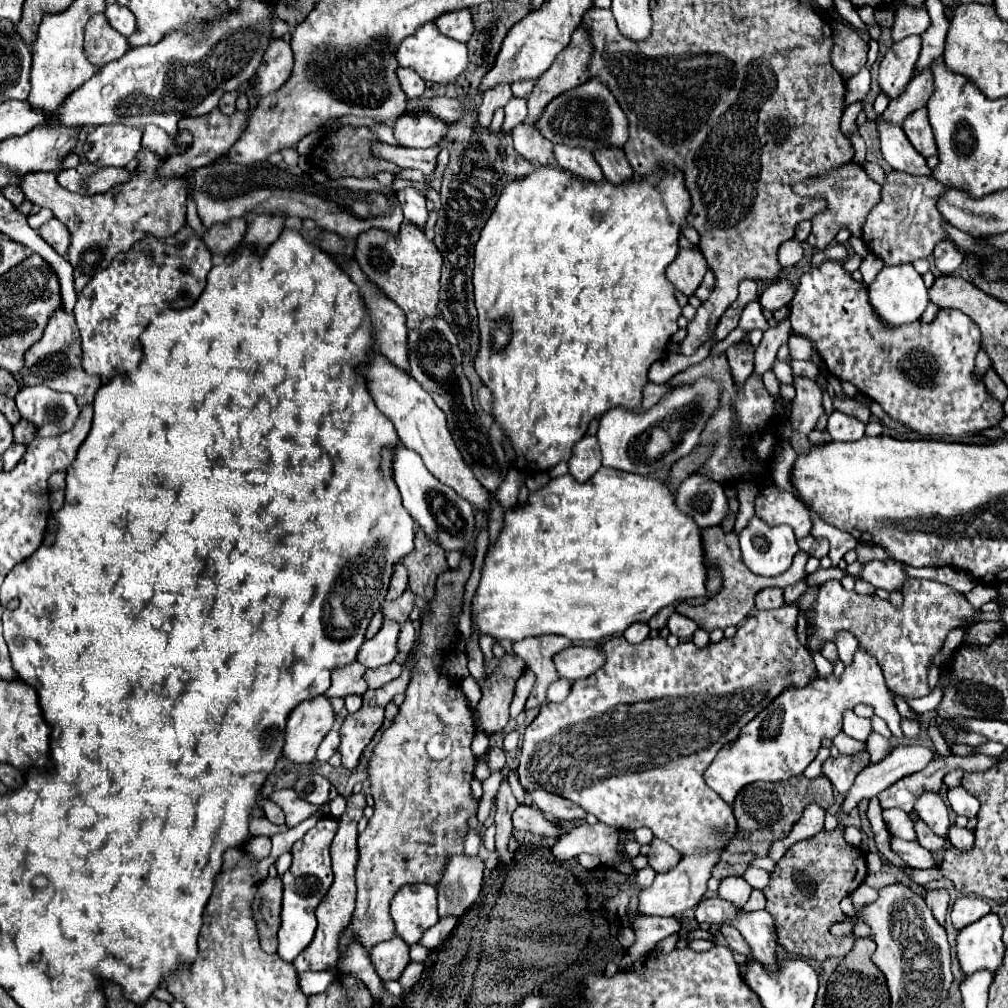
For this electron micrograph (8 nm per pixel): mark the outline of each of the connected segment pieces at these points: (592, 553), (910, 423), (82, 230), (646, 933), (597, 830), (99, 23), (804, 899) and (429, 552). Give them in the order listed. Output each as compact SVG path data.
M601 467L587 483L577 483L575 479L571 479L571 475L555 477L545 487L531 493L525 505L509 507L505 511L505 527L499 533L497 541L493 543L493 549L487 551L483 561L481 581L471 601L471 621L479 629L479 635L491 635L495 641L507 639L515 643L523 641L525 637L539 637L539 635L563 635L569 637L571 641L605 641L609 637L623 635L623 631L635 621L647 623L659 609L667 605L673 605L683 599L703 597L705 593L707 593L705 567L703 567L703 545L699 527L691 517L683 515L675 507L675 495L667 489L667 485L643 475Z
M825 261L821 263L821 267L811 267L807 273L801 275L799 279L799 285L797 285L797 291L795 291L795 297L789 305L791 309L791 327L793 331L809 337L811 341L815 341L819 353L821 353L821 359L823 363L827 365L829 373L843 379L843 381L849 381L853 383L863 395L867 395L869 399L877 401L883 411L899 421L901 425L905 425L907 429L919 433L919 435L949 435L949 437L957 437L957 439L965 439L965 437L973 437L973 435L981 435L985 429L991 429L991 427L997 427L999 421L1005 417L1005 411L1003 411L1003 403L999 403L985 387L983 383L983 375L977 375L975 373L975 355L977 351L981 349L981 331L977 327L977 323L969 317L969 315L963 315L961 311L957 309L941 309L937 313L937 317L931 321L931 323L925 323L925 321L915 321L915 323L905 323L903 327L887 327L879 317L875 317L875 309L871 307L869 299L867 299L867 287L863 283L857 283L841 265L841 261Z
M141 149L139 155L139 177L133 177L131 181L121 185L121 191L107 191L101 195L91 197L91 203L87 203L85 197L75 195L59 187L56 173L35 172L29 173L21 181L21 189L25 197L39 207L47 207L63 221L71 231L71 247L69 247L69 263L75 271L75 291L81 293L83 287L91 281L95 273L101 269L107 269L113 261L113 257L121 251L131 249L131 245L145 237L145 233L151 233L155 237L169 237L177 233L185 225L185 203L187 203L187 191L185 191L185 177L161 181L157 179L157 169L163 165L157 159L156 153L148 149Z
M635 917L633 929L637 935L635 945L625 953L621 959L619 967L627 969L631 967L637 959L645 957L659 941L677 935L681 931L681 921L677 917Z
M583 823L571 829L569 833L561 835L561 841L551 851L561 861L567 861L581 853L591 853L599 855L605 865L613 865L617 843L619 843L617 829L607 827L605 823L595 823L595 825Z
M95 13L85 27L85 53L97 67L119 59L129 49L127 37L115 31L103 13Z
M839 823L833 831L823 829L815 837L791 845L771 871L771 883L763 889L767 911L775 919L779 945L791 955L825 961L827 957L845 957L853 947L853 935L835 939L829 933L833 923L845 919L839 901L851 895L867 875L863 853L849 845L843 833L845 825Z
M419 529L415 533L415 549L411 555L405 555L401 563L409 571L411 591L429 601L435 591L437 575L447 571L445 551L433 539L427 539L423 529Z

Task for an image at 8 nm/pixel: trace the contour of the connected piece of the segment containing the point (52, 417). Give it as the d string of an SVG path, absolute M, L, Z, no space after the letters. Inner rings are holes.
M43 385L23 387L15 395L15 401L21 417L37 425L39 437L69 431L79 415L79 407L71 393L59 393Z

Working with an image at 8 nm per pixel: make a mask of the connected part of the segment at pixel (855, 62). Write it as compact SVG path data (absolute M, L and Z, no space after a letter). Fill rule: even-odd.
M835 23L833 25L833 53L831 53L831 63L835 69L841 73L843 79L853 77L859 73L859 69L867 63L867 41L863 41L853 27Z

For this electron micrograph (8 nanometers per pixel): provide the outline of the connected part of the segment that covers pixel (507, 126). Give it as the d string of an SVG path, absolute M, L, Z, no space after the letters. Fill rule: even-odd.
M511 97L505 105L505 121L503 121L503 131L511 131L515 125L523 123L527 117L527 103L521 97Z

